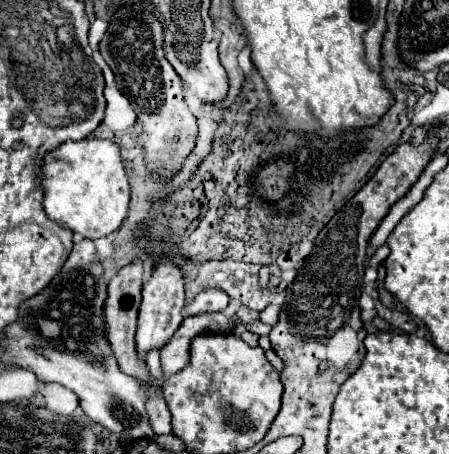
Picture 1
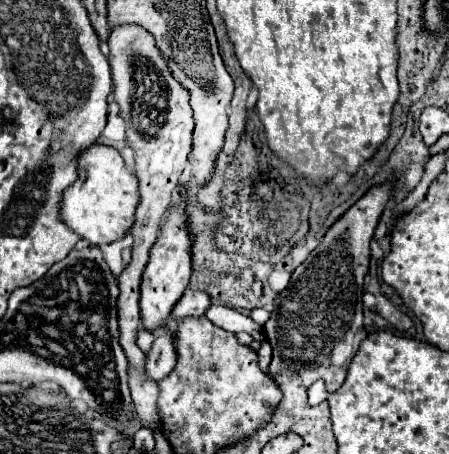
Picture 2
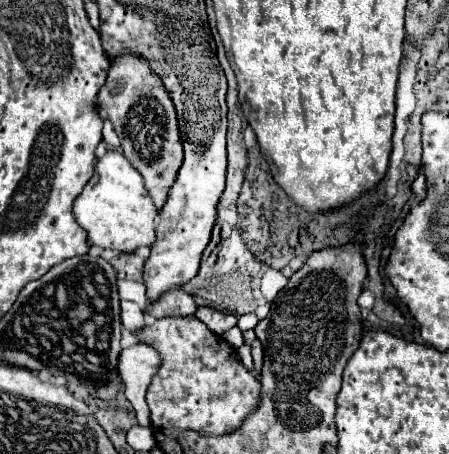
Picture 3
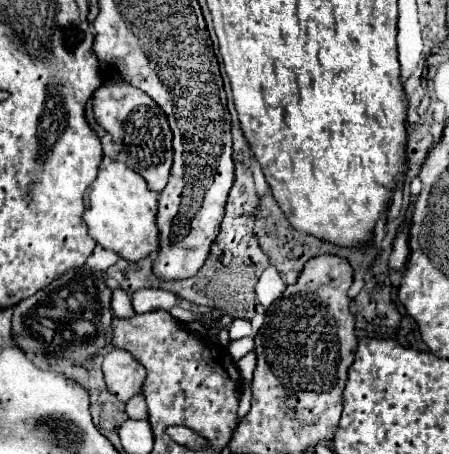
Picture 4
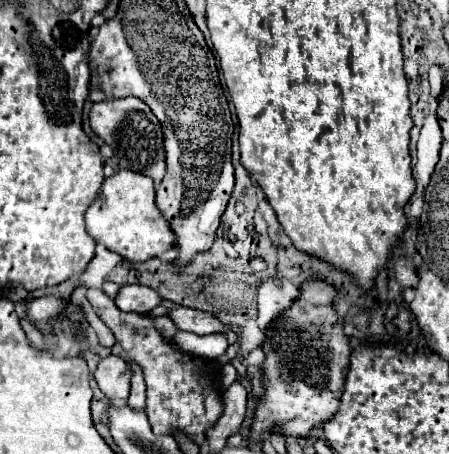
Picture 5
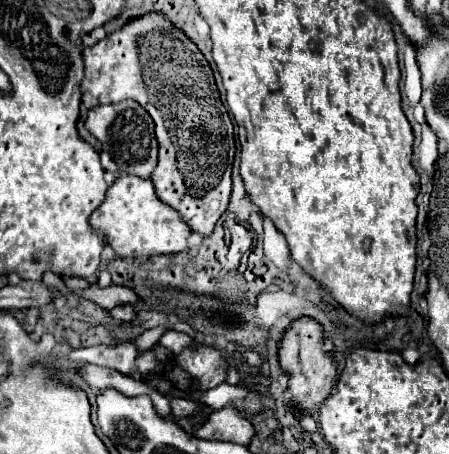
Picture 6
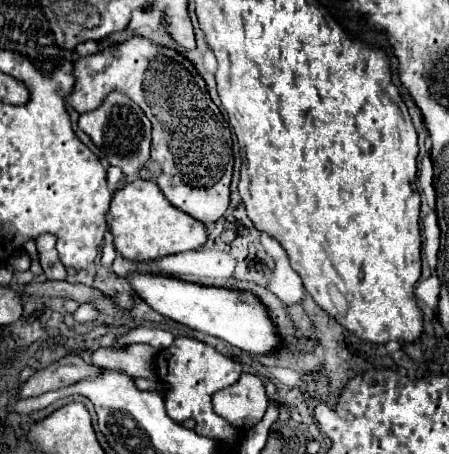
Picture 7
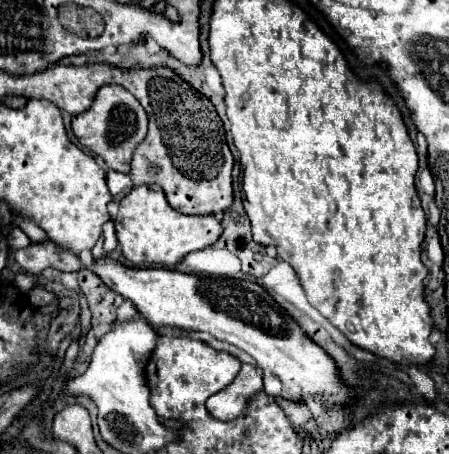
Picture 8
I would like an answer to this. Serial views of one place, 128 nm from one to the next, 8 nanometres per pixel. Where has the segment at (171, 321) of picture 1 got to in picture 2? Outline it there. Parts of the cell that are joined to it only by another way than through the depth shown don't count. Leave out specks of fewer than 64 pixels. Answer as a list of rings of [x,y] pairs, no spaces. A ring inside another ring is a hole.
[[[176,198],[176,202],[168,210],[168,220],[164,222],[156,244],[150,250],[150,260],[142,274],[142,296],[140,296],[140,312],[142,312],[142,326],[146,330],[164,328],[170,312],[188,288],[192,276],[192,234],[188,228],[188,216],[184,210],[186,200]]]

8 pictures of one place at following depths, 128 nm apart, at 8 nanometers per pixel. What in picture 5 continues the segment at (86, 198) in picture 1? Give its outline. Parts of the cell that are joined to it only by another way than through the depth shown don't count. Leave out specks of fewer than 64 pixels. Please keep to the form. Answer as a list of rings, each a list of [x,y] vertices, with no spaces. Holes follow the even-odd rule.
[[[118,170],[104,180],[100,196],[86,212],[86,230],[94,240],[102,242],[108,250],[120,254],[130,262],[144,262],[156,258],[160,252],[174,248],[176,238],[154,202],[154,184],[150,176],[142,176],[130,170]]]

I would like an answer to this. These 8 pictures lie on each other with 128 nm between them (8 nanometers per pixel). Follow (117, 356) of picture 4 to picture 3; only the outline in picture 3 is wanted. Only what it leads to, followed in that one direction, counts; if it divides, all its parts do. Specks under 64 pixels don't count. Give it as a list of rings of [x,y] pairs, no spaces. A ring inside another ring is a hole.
[[[134,344],[120,352],[118,376],[124,386],[124,394],[136,410],[140,426],[146,426],[146,390],[152,376],[160,366],[160,356],[148,344]]]

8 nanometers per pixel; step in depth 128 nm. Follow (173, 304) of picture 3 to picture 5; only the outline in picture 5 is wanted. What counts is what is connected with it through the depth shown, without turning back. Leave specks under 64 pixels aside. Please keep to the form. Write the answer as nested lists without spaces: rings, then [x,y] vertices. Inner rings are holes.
[[[122,286],[118,290],[114,302],[122,312],[144,314],[144,312],[156,308],[162,302],[162,298],[156,296],[156,292],[148,286]]]

